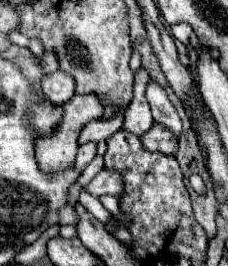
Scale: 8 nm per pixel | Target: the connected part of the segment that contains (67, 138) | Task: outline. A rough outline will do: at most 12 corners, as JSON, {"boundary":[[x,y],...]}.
{"boundary":[[75,94],[49,134],[35,136],[45,174],[69,170],[79,134],[103,114],[95,96]]}

